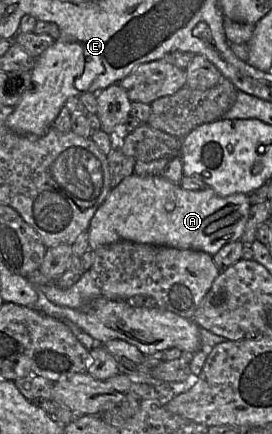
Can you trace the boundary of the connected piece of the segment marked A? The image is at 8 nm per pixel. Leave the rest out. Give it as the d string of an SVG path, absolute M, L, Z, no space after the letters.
M133 174L112 188L91 219L88 233L90 249L118 241L192 249L213 256L224 245L240 241L251 203L247 194L219 196L206 187L189 191L161 175Z

